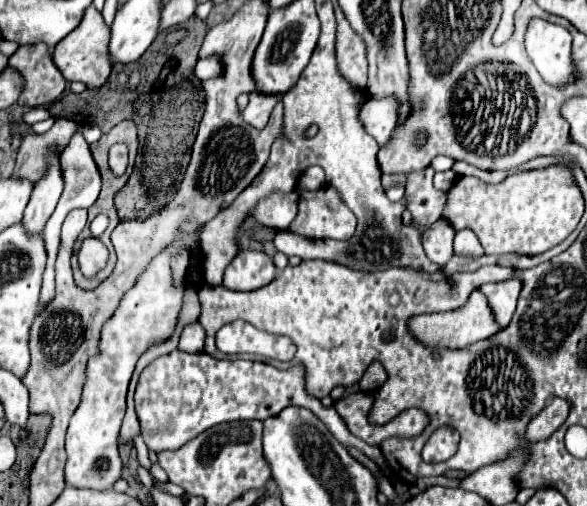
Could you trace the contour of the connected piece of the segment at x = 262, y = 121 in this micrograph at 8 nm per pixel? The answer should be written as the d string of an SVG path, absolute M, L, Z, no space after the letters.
M251 92L249 94L249 104L247 104L245 112L243 112L243 120L249 126L257 128L257 130L265 128L275 102L277 102L277 98L261 98L261 94L253 94Z

